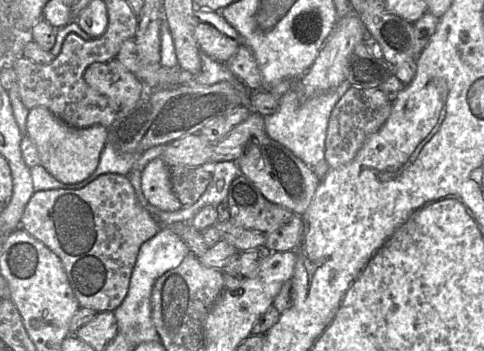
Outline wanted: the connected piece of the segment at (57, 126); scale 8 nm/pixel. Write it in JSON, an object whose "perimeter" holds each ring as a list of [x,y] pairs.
{"perimeter":[[[41,106],[29,110],[26,134],[38,150],[40,165],[65,184],[79,183],[87,179],[97,168],[101,152],[108,142],[108,128],[102,125],[75,128]]]}

